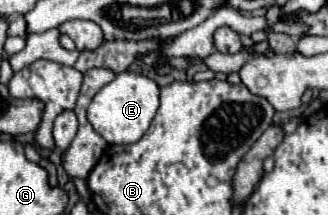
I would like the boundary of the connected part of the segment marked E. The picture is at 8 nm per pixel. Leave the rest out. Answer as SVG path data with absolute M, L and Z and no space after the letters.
M124 71L120 73L112 83L104 85L92 99L90 107L88 107L88 121L94 127L96 133L100 133L110 145L114 143L136 143L146 129L150 127L158 105L160 105L160 89L158 85L140 75L140 73L130 73Z

